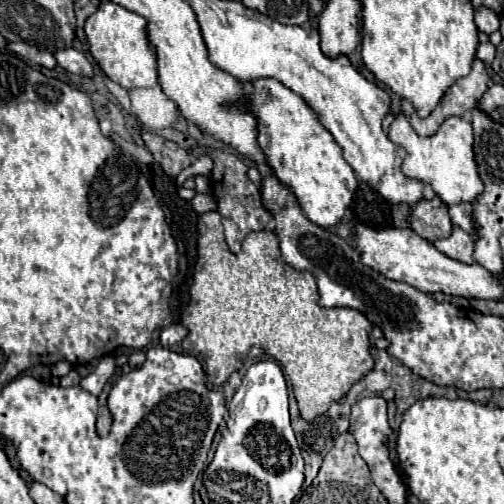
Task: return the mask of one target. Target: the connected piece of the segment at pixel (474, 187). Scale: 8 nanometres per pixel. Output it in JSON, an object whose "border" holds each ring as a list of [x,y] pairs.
{"border":[[[399,112],[391,122],[389,138],[407,152],[401,164],[401,172],[407,178],[417,178],[429,184],[445,204],[473,202],[483,192],[483,184],[477,176],[477,166],[473,160],[473,132],[469,120],[461,116],[449,116],[433,136],[419,136],[411,128],[409,118]]]}

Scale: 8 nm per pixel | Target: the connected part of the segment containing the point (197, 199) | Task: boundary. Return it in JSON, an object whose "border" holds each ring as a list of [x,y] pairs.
{"border":[[[195,194],[193,200],[191,200],[191,206],[193,206],[193,210],[195,210],[197,214],[205,214],[205,212],[217,208],[217,206],[215,206],[215,198],[209,196],[209,194]]]}

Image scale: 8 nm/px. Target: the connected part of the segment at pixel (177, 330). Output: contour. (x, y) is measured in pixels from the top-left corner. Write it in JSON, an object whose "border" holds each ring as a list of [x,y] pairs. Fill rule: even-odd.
{"border":[[[171,324],[171,326],[163,328],[161,331],[159,336],[160,344],[165,348],[169,348],[169,346],[181,342],[187,334],[189,334],[189,330],[183,324]]]}

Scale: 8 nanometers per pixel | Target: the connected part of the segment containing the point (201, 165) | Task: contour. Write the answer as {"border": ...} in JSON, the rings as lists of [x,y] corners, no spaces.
{"border":[[[201,156],[201,158],[199,158],[199,160],[195,160],[191,166],[187,166],[185,170],[181,170],[181,172],[179,172],[179,176],[177,176],[177,184],[181,186],[187,178],[193,178],[193,176],[197,176],[197,174],[203,174],[203,176],[211,174],[211,166],[213,166],[211,158]]]}

